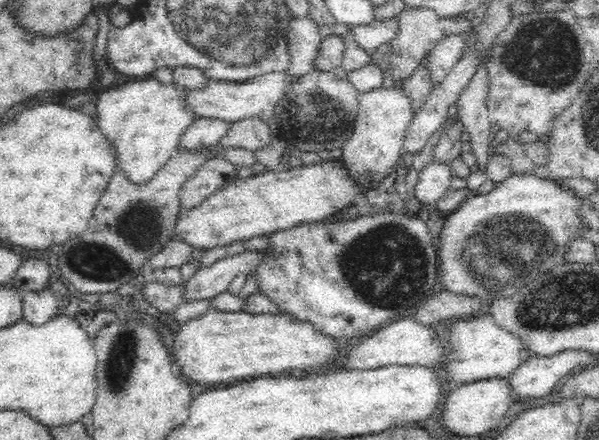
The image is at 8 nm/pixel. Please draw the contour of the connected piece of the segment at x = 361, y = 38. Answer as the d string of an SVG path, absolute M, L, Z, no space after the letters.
M393 18L370 20L367 24L347 26L343 39L351 39L367 57L374 57L377 47L386 45L396 35L397 29Z

